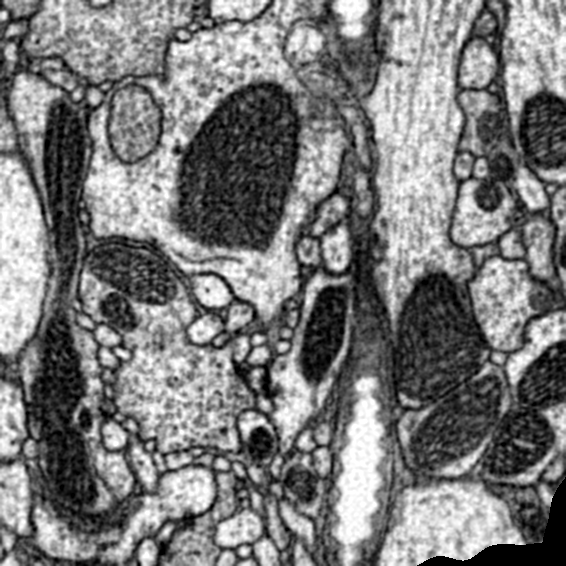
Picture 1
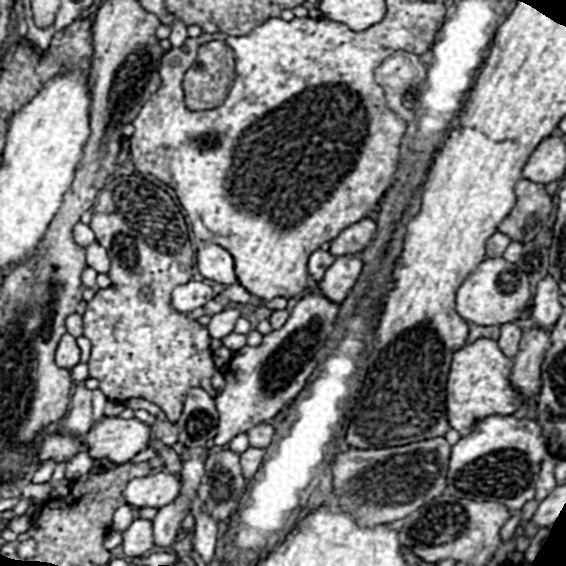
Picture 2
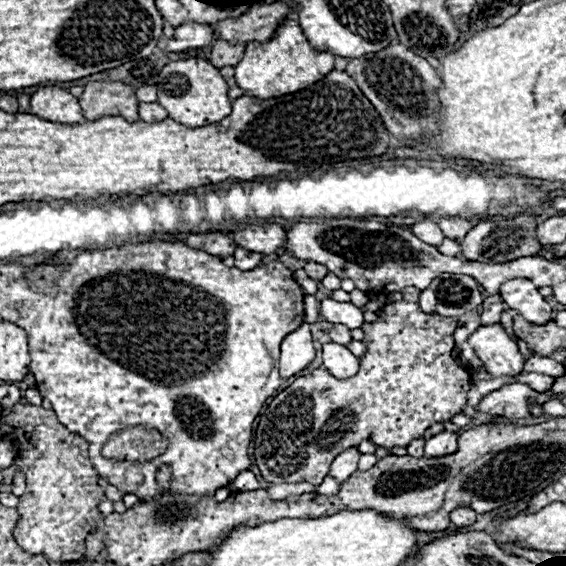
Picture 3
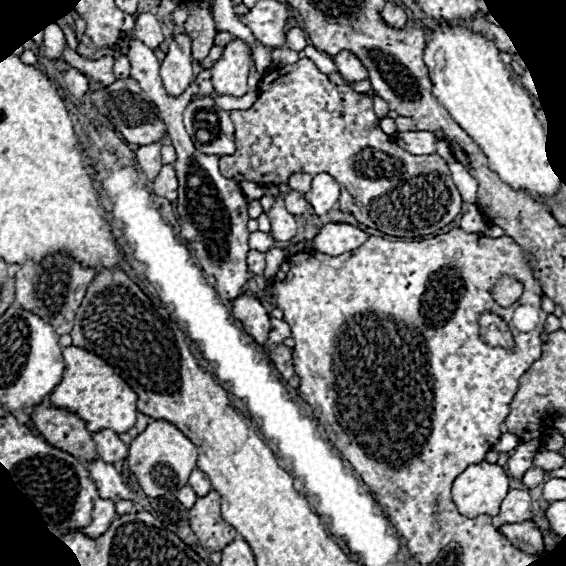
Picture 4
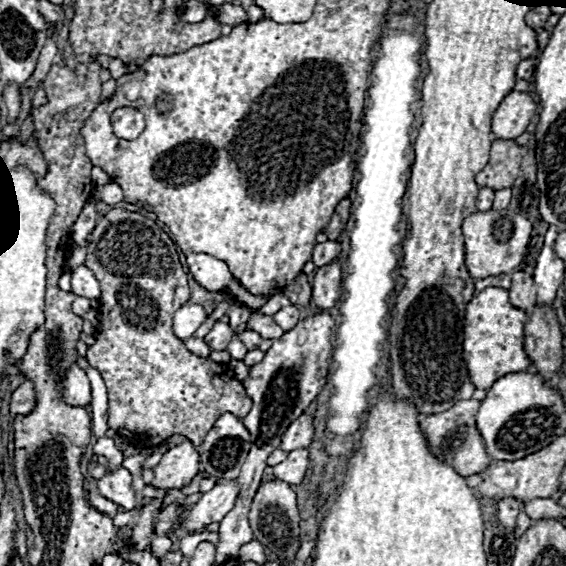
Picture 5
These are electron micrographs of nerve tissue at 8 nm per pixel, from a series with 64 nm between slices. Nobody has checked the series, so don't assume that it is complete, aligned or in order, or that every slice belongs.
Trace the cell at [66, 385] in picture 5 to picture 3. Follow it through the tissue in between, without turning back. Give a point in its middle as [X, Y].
[447, 442]

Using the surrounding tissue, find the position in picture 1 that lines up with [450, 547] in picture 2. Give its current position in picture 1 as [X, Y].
[540, 460]

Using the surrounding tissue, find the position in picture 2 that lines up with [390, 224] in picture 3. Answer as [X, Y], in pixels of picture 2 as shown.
[286, 405]

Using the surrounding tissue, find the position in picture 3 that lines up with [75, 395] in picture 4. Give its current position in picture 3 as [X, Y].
[289, 47]

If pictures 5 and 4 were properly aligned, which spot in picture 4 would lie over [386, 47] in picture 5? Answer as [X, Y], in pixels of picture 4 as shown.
[375, 523]

